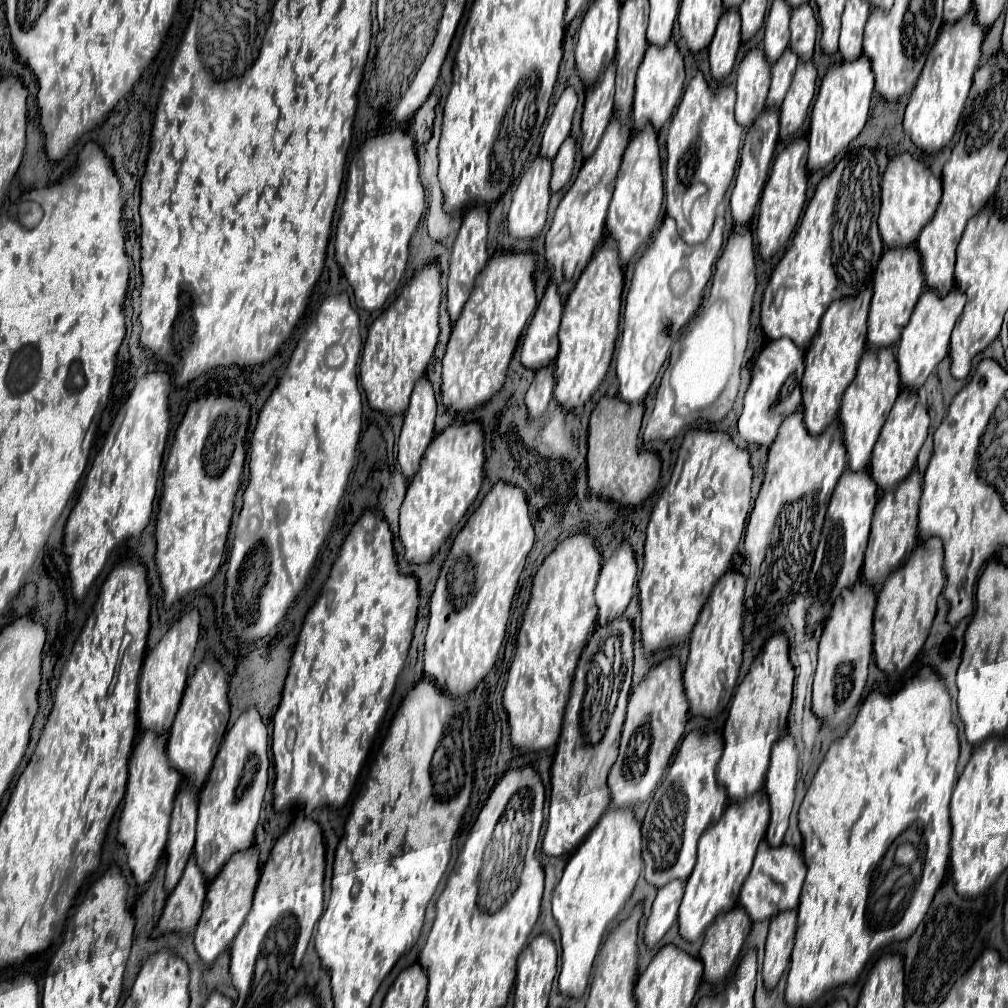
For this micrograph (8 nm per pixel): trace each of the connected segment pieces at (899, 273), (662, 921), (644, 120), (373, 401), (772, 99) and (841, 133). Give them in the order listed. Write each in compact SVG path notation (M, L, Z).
M914 246L886 250L874 272L874 296L871 299L868 316L868 342L876 348L888 348L898 344L902 328L908 324L910 314L922 292L924 276L918 250Z
M674 880L658 890L658 896L652 904L652 912L644 928L644 942L648 948L656 946L662 940L662 936L670 930L670 926L676 922L682 894L684 894L682 880Z
M670 40L670 44L666 44L666 48L658 48L654 44L648 46L646 56L636 74L636 96L634 96L634 108L632 108L632 122L634 122L636 132L644 130L646 124L652 124L654 130L660 130L666 122L672 120L672 114L682 98L684 76L686 76L684 60L682 60L674 40Z
M428 264L422 272L416 272L412 282L408 282L402 288L398 298L390 304L390 308L386 308L370 326L362 350L360 382L366 390L368 404L374 410L386 412L390 416L406 412L414 384L424 376L438 342L440 300L440 268L436 264Z
M786 48L786 52L782 54L782 60L778 60L778 64L772 66L772 84L770 84L770 92L768 92L768 100L766 100L768 108L782 106L782 100L794 78L796 64L798 64L798 56L790 48Z
M858 58L854 62L844 62L840 66L832 66L820 86L816 96L812 116L810 116L810 154L808 154L808 170L826 168L864 128L870 112L870 100L874 92L874 74L868 58Z

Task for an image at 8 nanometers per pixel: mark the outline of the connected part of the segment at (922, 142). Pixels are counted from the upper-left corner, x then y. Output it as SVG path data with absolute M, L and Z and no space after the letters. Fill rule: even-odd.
M972 10L958 24L944 24L938 34L904 114L904 132L922 152L938 152L952 140L972 86L972 76L978 68L982 40L984 28L974 22Z

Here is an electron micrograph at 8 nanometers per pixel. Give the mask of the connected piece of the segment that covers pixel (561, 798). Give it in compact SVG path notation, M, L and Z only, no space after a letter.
M622 616L594 630L574 674L572 694L568 700L564 724L562 724L562 736L558 740L560 744L556 750L556 758L552 762L550 816L548 816L546 836L542 840L542 852L548 856L562 856L576 850L582 844L582 840L588 836L588 832L594 828L594 824L600 820L606 806L610 804L606 774L618 754L618 742L620 742L620 730L626 718L630 682L632 682L632 622Z

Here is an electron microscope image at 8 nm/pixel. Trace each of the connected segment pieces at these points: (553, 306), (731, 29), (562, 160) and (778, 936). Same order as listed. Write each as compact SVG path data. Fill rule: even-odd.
M550 282L522 342L522 364L530 370L544 368L558 354L558 326L562 318L562 298L556 282Z
M726 10L708 46L710 70L716 80L724 80L732 72L738 48L740 48L740 14L738 10Z
M568 136L552 162L552 166L554 166L552 182L550 182L552 192L558 192L560 188L564 188L570 182L572 168L574 168L574 154L576 154L576 146L574 146L574 140Z
M796 910L780 912L770 922L770 932L766 940L766 956L764 956L764 986L766 990L772 990L780 976L784 974L792 946L794 946L794 934L796 934Z

